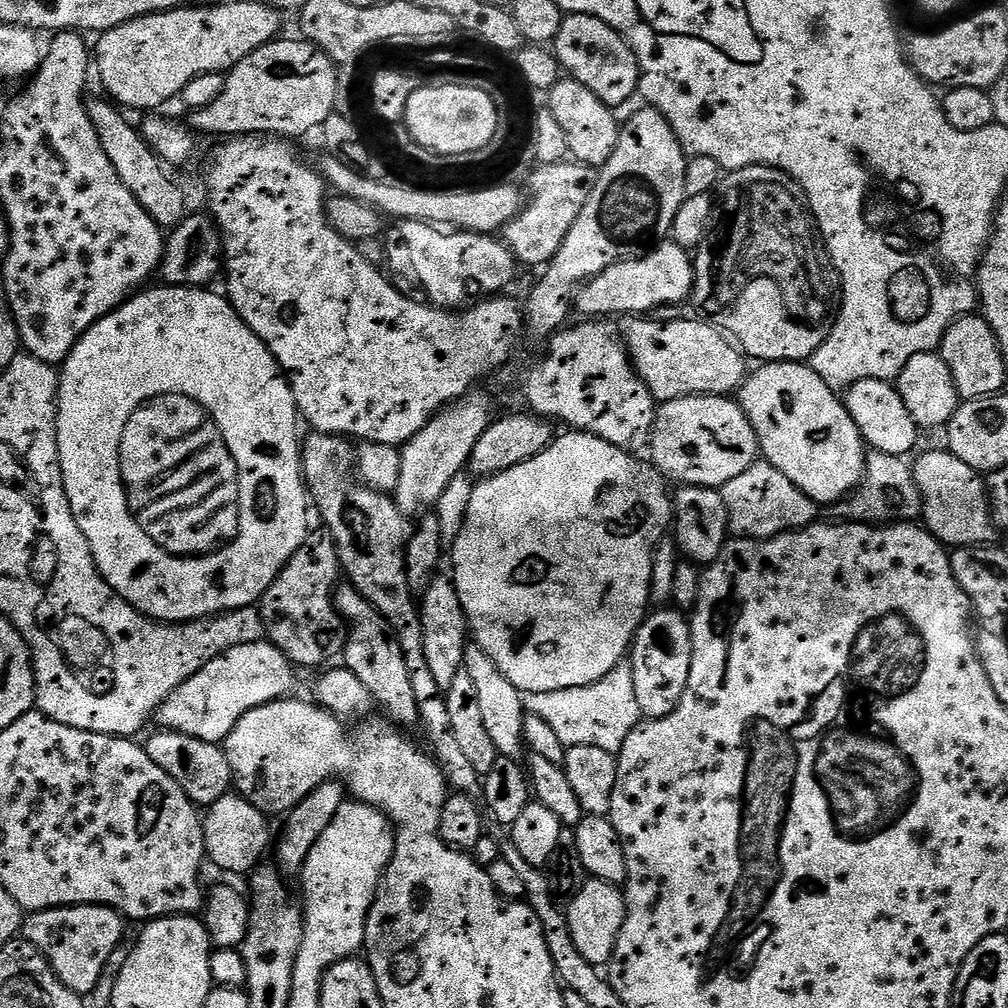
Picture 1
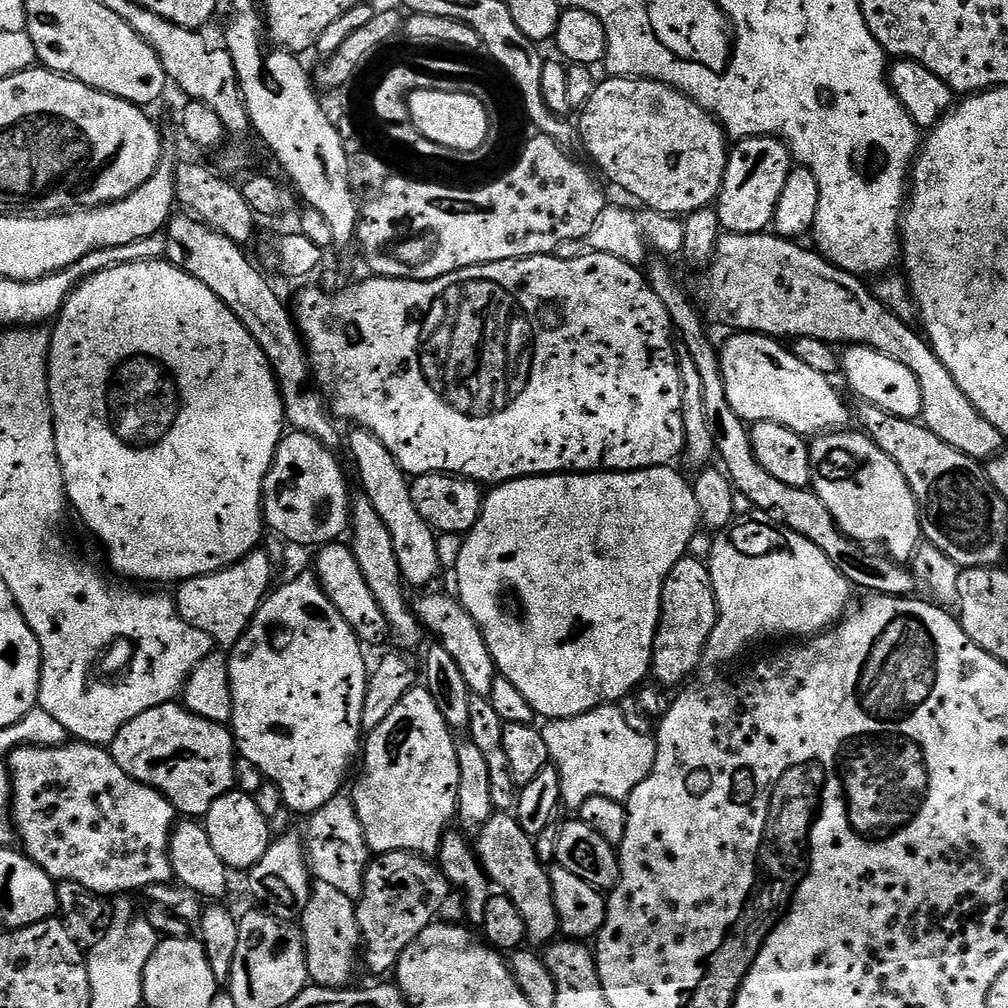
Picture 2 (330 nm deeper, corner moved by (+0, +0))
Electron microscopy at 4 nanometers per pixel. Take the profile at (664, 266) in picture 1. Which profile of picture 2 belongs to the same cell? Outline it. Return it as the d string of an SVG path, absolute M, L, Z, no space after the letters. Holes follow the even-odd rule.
M724 232L716 244L716 254L706 268L708 285L704 288L704 296L708 299L709 310L718 319L725 320L732 330L762 332L773 338L818 338L833 346L859 346L878 350L902 362L902 366L906 366L906 370L918 378L918 390L922 390L919 419L930 430L930 434L942 438L946 446L954 446L954 450L962 450L962 454L981 462L987 462L1005 451L1006 437L997 428L990 426L990 422L982 418L978 406L974 406L974 402L962 394L958 382L954 382L954 374L942 366L938 354L934 354L927 339L913 325L902 322L902 318L886 310L886 306L874 298L871 287L861 277L834 266L819 251L809 248L803 248L795 239L775 234Z

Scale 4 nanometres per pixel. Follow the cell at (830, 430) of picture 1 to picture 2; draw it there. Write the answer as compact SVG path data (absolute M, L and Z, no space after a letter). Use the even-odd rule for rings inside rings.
M829 430L813 439L811 441L808 453L810 454L810 462L812 463L812 483L811 487L818 494L818 498L822 498L822 502L826 502L826 510L830 510L830 514L836 519L836 525L844 531L844 533L856 540L860 544L869 546L882 546L883 551L888 555L893 556L896 560L901 562L911 561L913 556L918 552L922 543L922 529L920 526L920 508L916 504L914 494L910 490L910 486L906 482L906 478L902 474L902 470L898 470L898 466L894 462L894 458L890 458L880 449L868 435L863 431L855 430Z

